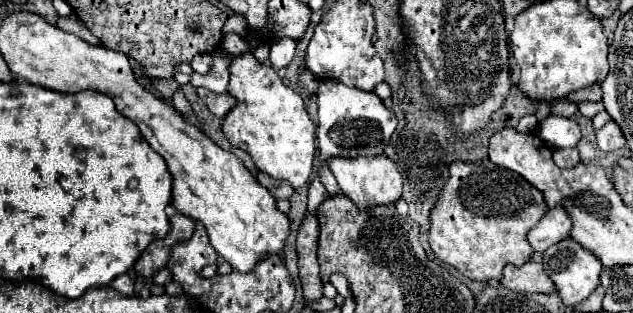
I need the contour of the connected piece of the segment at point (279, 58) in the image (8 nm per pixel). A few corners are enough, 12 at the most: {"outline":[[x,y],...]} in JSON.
{"outline":[[281,38],[271,46],[269,62],[287,68],[295,56],[295,40]]}

